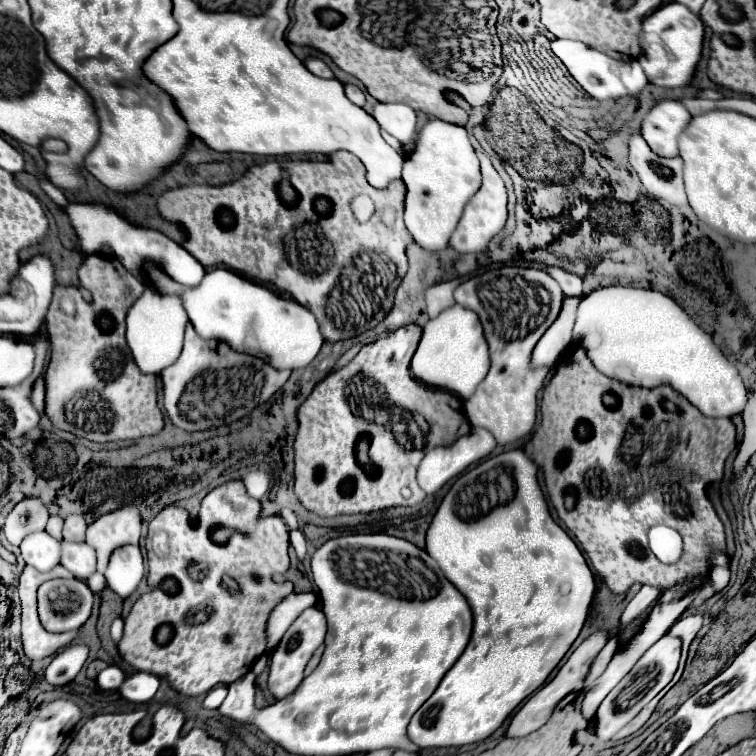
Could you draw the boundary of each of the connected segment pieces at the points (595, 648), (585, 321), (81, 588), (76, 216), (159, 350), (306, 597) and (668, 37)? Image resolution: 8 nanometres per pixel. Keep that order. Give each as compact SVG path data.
M598 629L598 631L592 633L588 639L584 639L584 641L580 643L580 647L568 657L568 661L566 661L564 667L558 671L558 675L556 675L550 683L546 683L544 687L540 687L540 689L524 703L524 707L514 715L512 723L508 725L506 735L508 735L508 737L524 737L524 735L528 735L528 733L540 729L540 727L550 719L550 715L554 713L556 705L558 705L568 693L572 693L572 691L576 691L576 693L582 691L582 689L584 689L584 679L586 679L586 675L588 675L588 671L590 671L590 665L592 665L594 657L600 653L600 649L606 645L608 639L610 639L610 635L608 635L606 629Z
M602 287L586 295L578 307L578 317L572 333L574 343L580 343L594 361L594 367L620 383L634 387L660 387L670 385L682 393L692 405L700 409L706 417L734 417L744 411L748 403L748 389L742 383L742 377L734 363L730 363L720 347L712 341L704 329L700 329L686 311L668 295L652 289L634 289L634 287Z
M52 579L38 589L38 613L50 633L80 629L92 613L94 595L80 579Z
M72 203L72 205L66 207L66 213L70 217L70 223L76 229L76 235L82 241L82 249L84 249L86 255L96 253L102 245L110 245L114 255L122 261L122 265L128 271L134 271L134 275L142 273L142 263L144 263L144 259L150 257L150 259L158 261L172 279L176 279L184 285L198 285L202 281L204 273L206 273L204 265L200 265L200 261L196 261L196 257L192 253L188 253L182 245L174 243L172 239L168 239L160 231L130 225L126 219L122 219L120 215L116 215L112 209L108 209L104 205Z
M158 291L142 293L142 297L130 307L128 317L126 317L128 347L142 373L158 375L162 369L166 369L168 365L172 365L178 359L186 323L188 323L188 315L178 297L158 295Z
M292 593L288 599L282 601L282 605L278 609L274 609L272 617L270 617L270 623L268 631L268 651L276 647L276 643L280 641L280 637L288 631L288 627L292 625L292 621L296 621L296 617L306 609L306 607L312 607L314 605L314 593Z
M668 3L656 9L642 21L642 55L638 63L642 65L650 83L666 89L688 87L694 79L698 61L702 57L702 41L704 41L704 25L702 21L690 13L690 9L680 3Z

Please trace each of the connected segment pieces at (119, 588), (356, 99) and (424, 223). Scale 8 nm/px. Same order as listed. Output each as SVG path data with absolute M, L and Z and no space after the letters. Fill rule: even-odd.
M124 545L112 553L106 569L108 587L122 599L128 599L144 577L144 559L138 545Z
M344 85L344 89L346 89L346 97L350 97L350 101L354 103L354 105L358 105L358 107L364 107L364 93L356 87L356 85Z
M440 119L428 121L418 133L412 155L404 163L402 181L408 189L404 221L414 241L428 251L446 249L466 201L480 189L482 181L480 163L466 129Z

